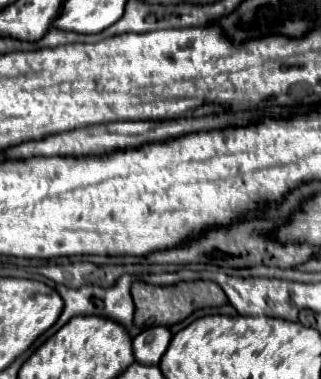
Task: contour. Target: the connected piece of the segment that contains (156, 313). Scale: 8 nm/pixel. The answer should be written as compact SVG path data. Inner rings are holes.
M135 282L131 286L131 296L135 300L135 326L149 328L149 326L173 326L185 320L197 306L223 306L227 304L225 292L215 282L179 282L173 286L153 286L145 282ZM203 288L203 290L201 290ZM203 298L203 300L201 300Z

